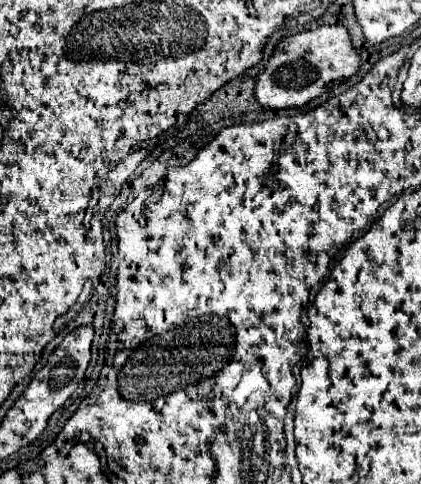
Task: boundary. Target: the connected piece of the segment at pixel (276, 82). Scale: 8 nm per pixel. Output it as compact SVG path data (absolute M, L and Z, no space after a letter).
M318 26L288 38L282 38L274 48L264 70L256 76L254 96L260 106L270 110L296 108L308 104L324 92L324 86L334 80L346 80L360 68L360 58L350 44L344 26Z

